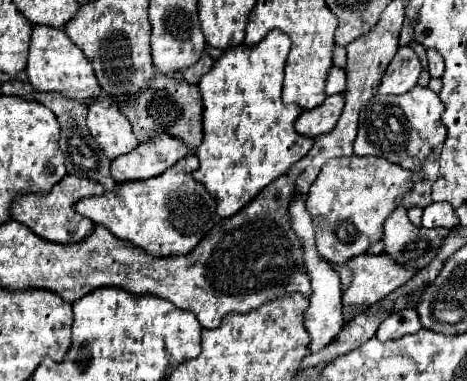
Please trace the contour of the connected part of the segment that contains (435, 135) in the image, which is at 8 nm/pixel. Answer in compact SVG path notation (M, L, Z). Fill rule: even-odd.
M415 85L403 95L375 95L361 111L359 133L355 139L355 155L385 157L387 161L399 161L399 165L413 173L421 173L415 179L413 189L401 201L405 209L427 207L433 203L431 185L439 177L439 155L447 139L447 129L441 123L441 115L443 103L439 95L421 85Z

